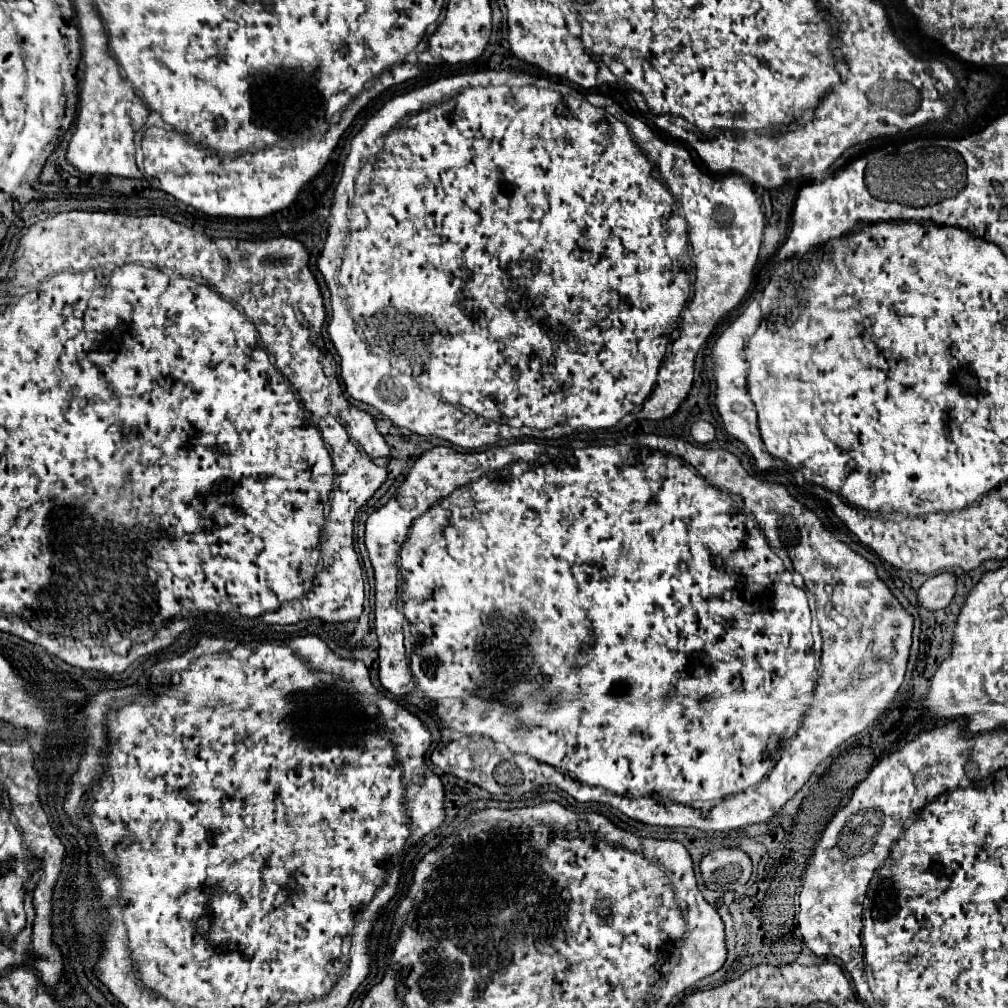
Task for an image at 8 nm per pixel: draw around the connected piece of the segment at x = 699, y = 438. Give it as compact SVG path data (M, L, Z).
M699 420L699 422L693 422L691 436L693 436L693 440L697 444L707 444L707 442L711 442L715 438L715 428L709 422Z

